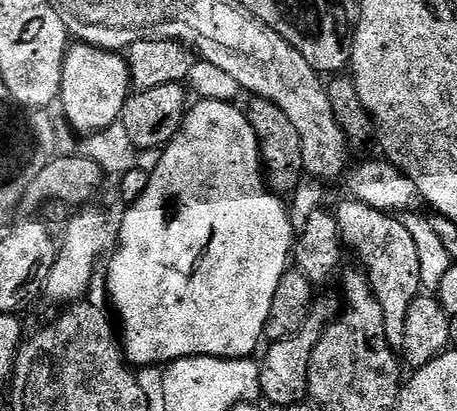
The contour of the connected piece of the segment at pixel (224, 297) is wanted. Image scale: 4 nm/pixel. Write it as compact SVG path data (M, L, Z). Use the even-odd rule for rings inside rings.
M198 100L197 106L190 108L181 122L181 129L168 145L161 149L162 159L149 174L147 189L136 202L125 210L121 230L117 233L117 245L121 250L109 261L109 297L117 308L119 341L123 346L123 356L130 366L164 366L184 357L248 357L254 356L257 344L265 337L267 315L271 315L271 299L279 288L279 279L291 265L291 254L295 244L295 225L289 222L289 213L280 196L269 188L261 164L261 148L257 146L257 136L248 116L227 101Z

